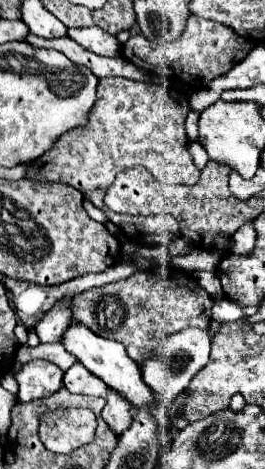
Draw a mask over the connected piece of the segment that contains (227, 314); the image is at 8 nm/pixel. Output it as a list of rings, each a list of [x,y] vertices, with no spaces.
[[[218,299],[212,307],[212,319],[214,321],[220,321],[220,323],[226,323],[226,321],[238,321],[242,319],[244,313],[240,307],[228,303],[226,299]]]

